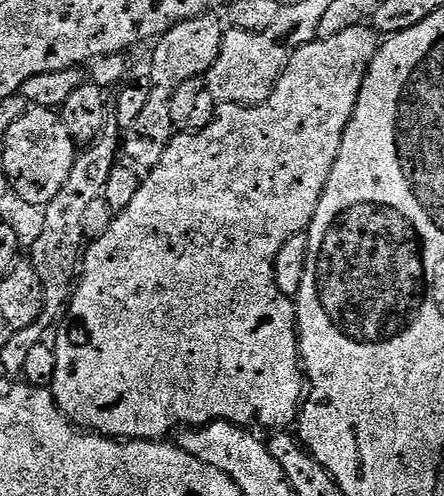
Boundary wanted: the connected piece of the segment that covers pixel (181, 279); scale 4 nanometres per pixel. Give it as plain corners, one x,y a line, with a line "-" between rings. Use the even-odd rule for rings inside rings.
367,25
350,27
345,29
345,33
337,33
336,36
328,39
315,38
312,43
306,43
303,47
299,47
291,54
291,59
287,63
287,68
283,74
279,76
279,80
275,83
275,88
271,91
271,96
265,102
257,104
256,107
244,107
242,103
225,103
220,102
215,108
215,116
207,128
201,128
200,131
192,131
190,133
177,133
171,138
171,143
165,149
165,153
161,157
161,161
157,166
150,168
146,172
145,178
140,182
137,193
133,196
133,201
126,205
123,211
118,212
114,216
115,220
96,237
95,240
86,244
85,250
81,255
81,274
78,276
77,282
70,295
70,302
65,308
65,318
62,320
63,328
59,331
59,336
53,340
53,348
56,355
56,372
53,373
52,383
49,390
55,403
59,406
59,412
65,418
71,420
76,427
86,429
96,435
104,437
122,437
124,440
132,439
149,439
152,441
163,441
168,438
167,435
178,432
180,429
192,427
203,427
206,423
216,423
218,419
224,419
226,423
237,423
240,425
255,425
251,423
260,423
263,427
271,427
270,429
287,429
298,420
299,412
303,406
305,398
305,376
303,373
303,365
299,357
299,328
295,325
295,304
292,296
281,293
281,289
277,289
277,281
275,280
275,258
277,252
280,251
281,245
285,245
285,241
289,241
291,235
301,235
306,232
313,221
313,213
317,213
317,205
321,201
321,193
325,189
325,185
329,181
329,173
333,169
333,165
337,161
337,153
341,149
341,141
345,129
349,125
349,121
355,112
357,105
357,97
361,93
361,85
367,76
369,65
373,61
373,57
381,46
381,39
378,39
373,32
367,28

